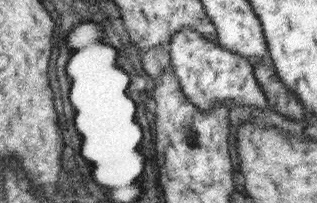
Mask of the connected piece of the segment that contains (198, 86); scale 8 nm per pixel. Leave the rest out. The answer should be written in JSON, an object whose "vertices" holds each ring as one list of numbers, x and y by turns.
{"vertices":[[187,26,177,32,177,34,173,36,171,44,173,69,175,69,176,74,179,76,185,93,191,101,195,102,195,104,201,108,201,111,211,110,213,106,219,106,221,102,225,102,225,105,231,105,235,102,235,104,255,106,255,108,265,109,265,107,267,107,268,98,265,97,265,92,263,92,261,86,259,86,259,82,257,82,253,63,249,62,245,56,223,48,217,40,209,40,209,37,203,36,199,30,191,28,191,26]]}

